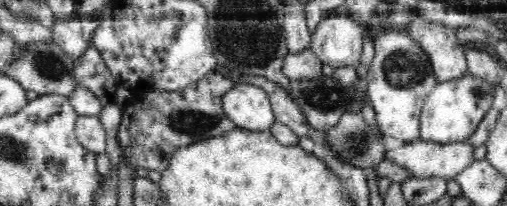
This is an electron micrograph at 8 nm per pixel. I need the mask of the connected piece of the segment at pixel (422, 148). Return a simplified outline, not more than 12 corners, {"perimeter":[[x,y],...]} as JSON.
{"perimeter":[[418,139],[386,151],[412,177],[454,179],[473,161],[468,140]]}

